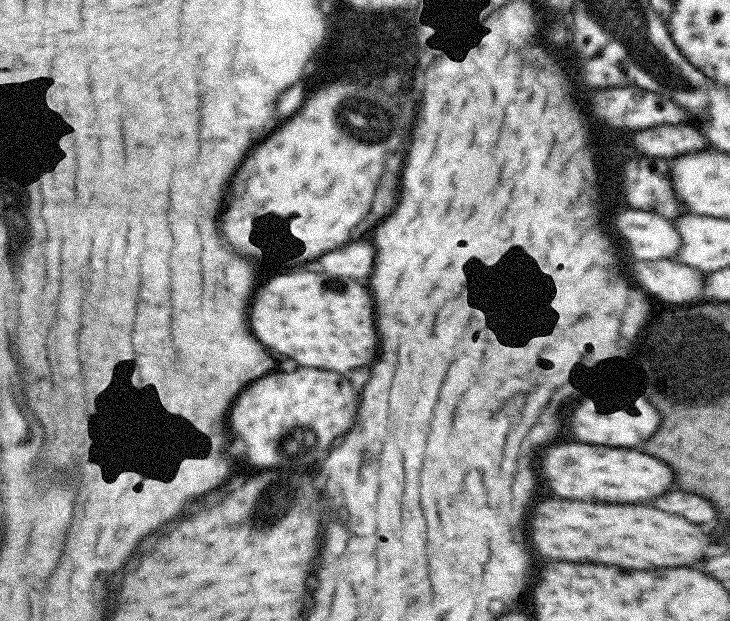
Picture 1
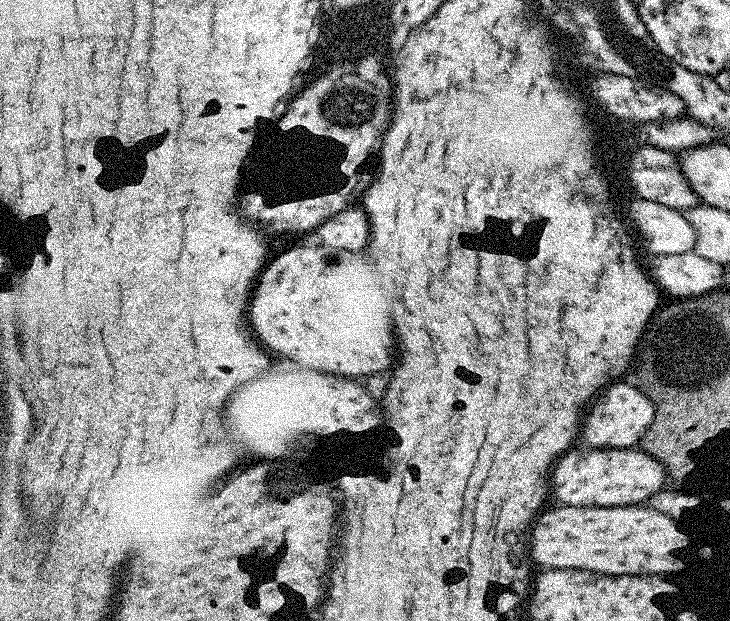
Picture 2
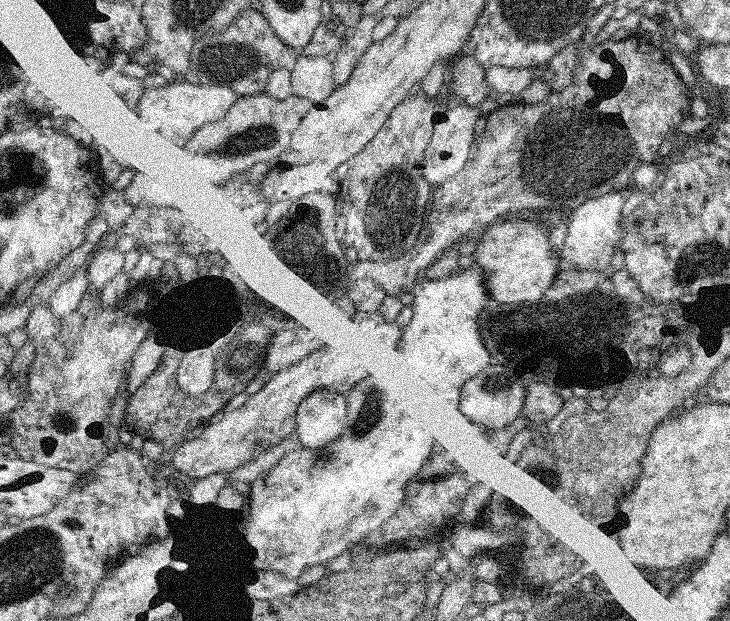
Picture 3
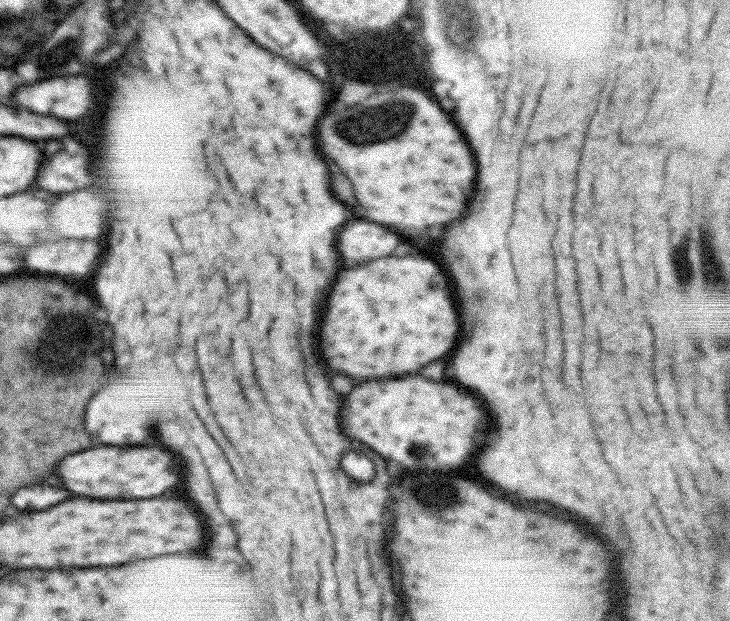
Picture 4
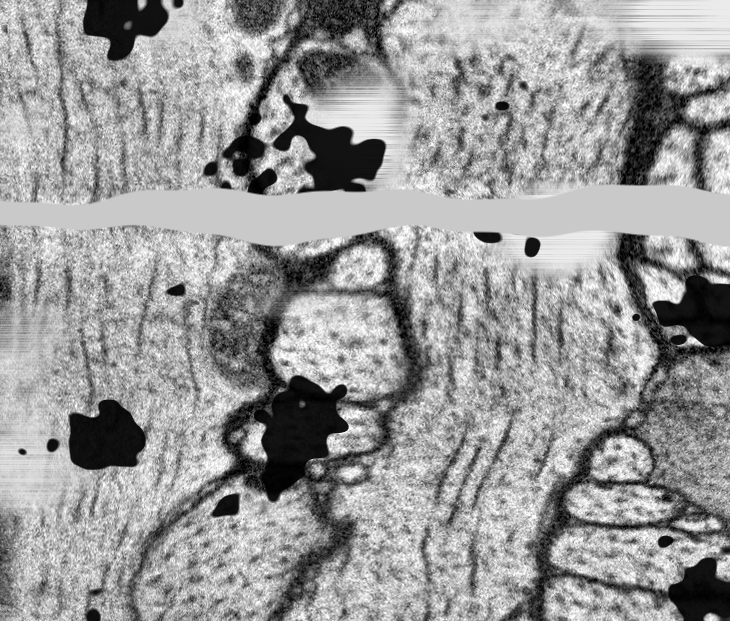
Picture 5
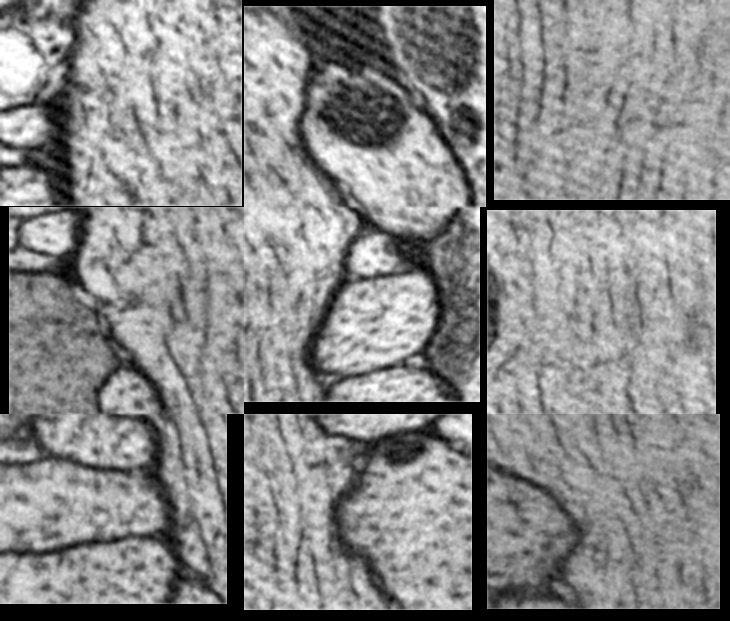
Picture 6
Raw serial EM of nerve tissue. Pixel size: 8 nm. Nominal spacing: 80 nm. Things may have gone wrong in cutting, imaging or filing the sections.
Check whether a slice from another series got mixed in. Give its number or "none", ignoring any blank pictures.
3

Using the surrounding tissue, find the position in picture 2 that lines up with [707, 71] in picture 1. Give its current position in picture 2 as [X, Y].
[685, 58]

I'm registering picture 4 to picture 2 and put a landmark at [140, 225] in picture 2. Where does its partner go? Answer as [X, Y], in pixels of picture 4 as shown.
[558, 221]

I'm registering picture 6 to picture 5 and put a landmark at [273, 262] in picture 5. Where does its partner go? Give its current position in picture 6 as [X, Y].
[448, 240]

